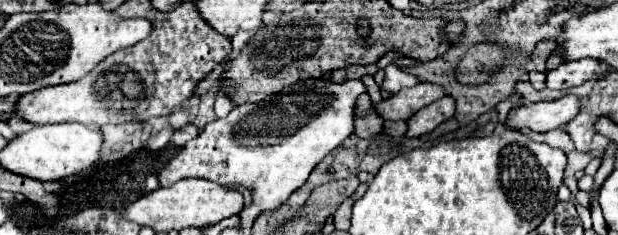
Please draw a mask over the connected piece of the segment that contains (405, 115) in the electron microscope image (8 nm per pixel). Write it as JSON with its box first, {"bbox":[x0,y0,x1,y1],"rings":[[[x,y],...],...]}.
{"bbox":[373,82,445,120],"rings":[[[419,82],[413,88],[401,88],[391,98],[373,104],[373,108],[383,120],[409,120],[417,110],[433,104],[443,96],[445,94],[441,86],[431,82]]]}

